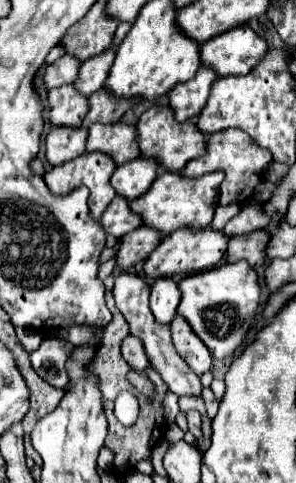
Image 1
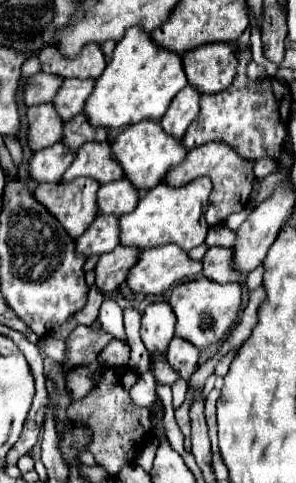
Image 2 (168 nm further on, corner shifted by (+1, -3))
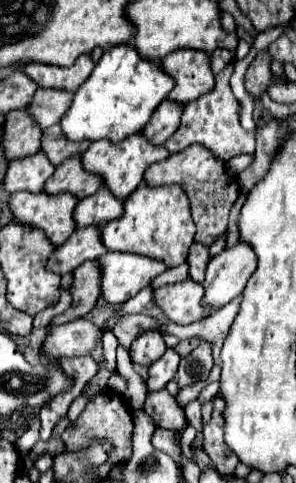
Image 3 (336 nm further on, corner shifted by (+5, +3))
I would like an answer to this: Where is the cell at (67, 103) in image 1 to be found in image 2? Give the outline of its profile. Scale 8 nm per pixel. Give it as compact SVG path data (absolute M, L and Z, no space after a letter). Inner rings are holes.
M54 103L28 107L28 125L28 145L32 151L58 143L64 133L64 121L56 113Z

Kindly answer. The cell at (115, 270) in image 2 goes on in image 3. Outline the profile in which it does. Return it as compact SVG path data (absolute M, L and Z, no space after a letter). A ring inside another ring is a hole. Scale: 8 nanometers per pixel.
M88 261L88 265L80 265L72 273L72 305L58 317L52 319L50 325L64 325L84 317L88 311L94 309L100 297L100 269L96 269L96 261Z

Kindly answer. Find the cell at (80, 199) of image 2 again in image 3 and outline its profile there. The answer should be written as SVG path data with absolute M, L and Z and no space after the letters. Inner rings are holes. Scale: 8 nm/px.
M14 193L10 195L10 211L14 221L24 227L40 229L54 247L60 247L70 233L76 229L72 225L72 209L76 199L66 195L46 195L46 193Z

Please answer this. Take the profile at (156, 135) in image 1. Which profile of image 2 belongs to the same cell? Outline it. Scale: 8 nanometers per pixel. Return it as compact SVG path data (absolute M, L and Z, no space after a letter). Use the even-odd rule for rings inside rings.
M144 119L140 123L134 123L132 127L126 127L114 141L112 141L112 153L120 161L124 169L124 177L138 187L140 191L148 191L156 183L166 181L166 175L172 167L182 163L188 155L188 149L182 145L180 139L164 133L160 121Z

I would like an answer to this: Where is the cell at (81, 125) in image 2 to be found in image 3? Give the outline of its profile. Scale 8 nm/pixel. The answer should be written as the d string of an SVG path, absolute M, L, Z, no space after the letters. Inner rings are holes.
M52 125L52 127L42 131L42 147L40 147L40 151L48 157L48 161L52 165L60 165L68 157L82 155L88 149L88 145L90 145L88 141L82 141L80 145L64 141L64 137L60 133L60 127Z

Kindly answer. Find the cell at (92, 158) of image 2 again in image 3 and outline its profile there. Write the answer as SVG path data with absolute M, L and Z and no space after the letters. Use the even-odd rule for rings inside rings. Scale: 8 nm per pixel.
M72 157L64 161L64 165L58 165L44 185L44 193L72 193L78 199L94 195L98 189L100 181L96 181L96 177L88 177L88 173L80 169L80 157Z

